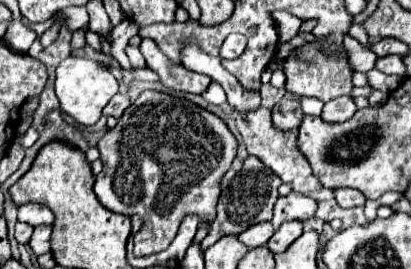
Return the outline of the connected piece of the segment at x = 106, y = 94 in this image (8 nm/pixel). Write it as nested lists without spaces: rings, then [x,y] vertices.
[[[68,57],[56,69],[56,95],[60,99],[60,107],[80,125],[94,125],[102,117],[102,109],[116,93],[118,93],[118,79],[92,59]]]

